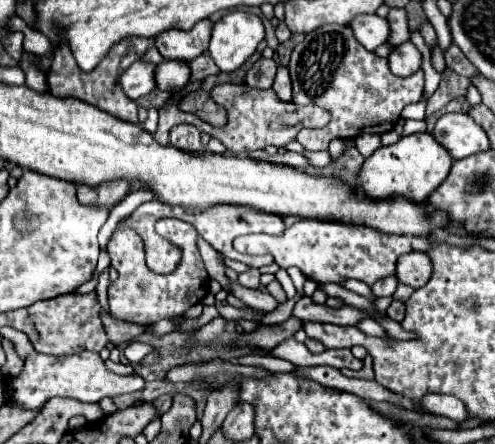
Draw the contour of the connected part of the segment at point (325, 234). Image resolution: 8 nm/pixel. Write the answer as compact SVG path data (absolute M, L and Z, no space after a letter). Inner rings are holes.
M299 220L289 226L279 236L269 234L247 234L239 236L233 242L237 252L243 254L271 254L281 268L297 266L307 278L317 284L335 282L343 284L345 280L361 280L373 286L377 280L393 276L395 264L401 254L411 252L411 242L405 236L395 236L395 240L387 240L381 234L375 234L369 228L345 226L345 224L329 224L317 220Z

